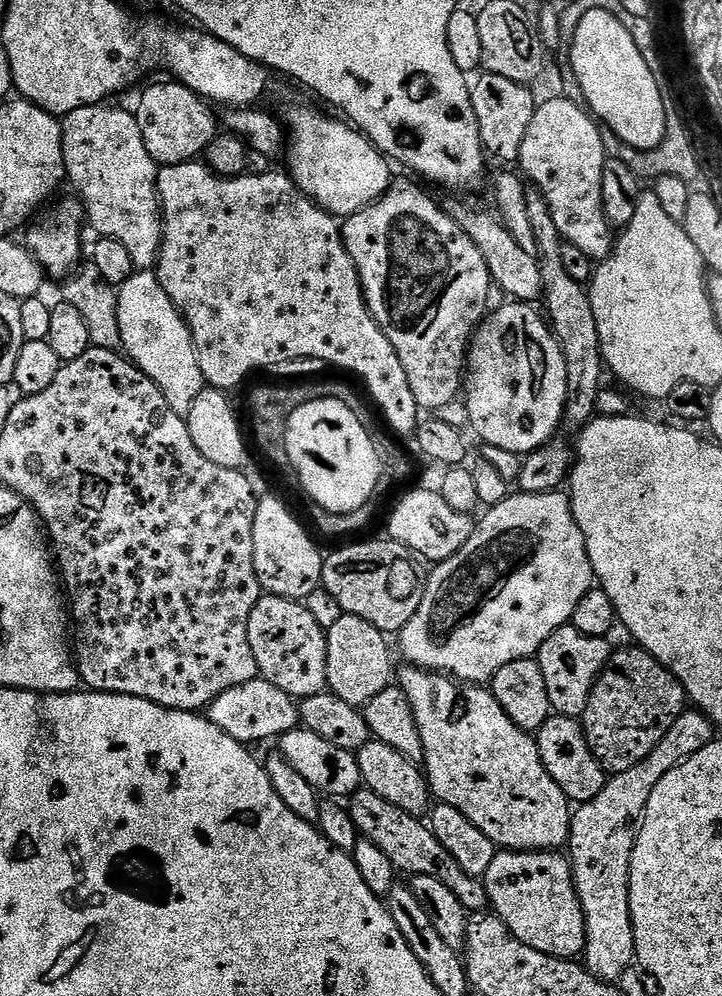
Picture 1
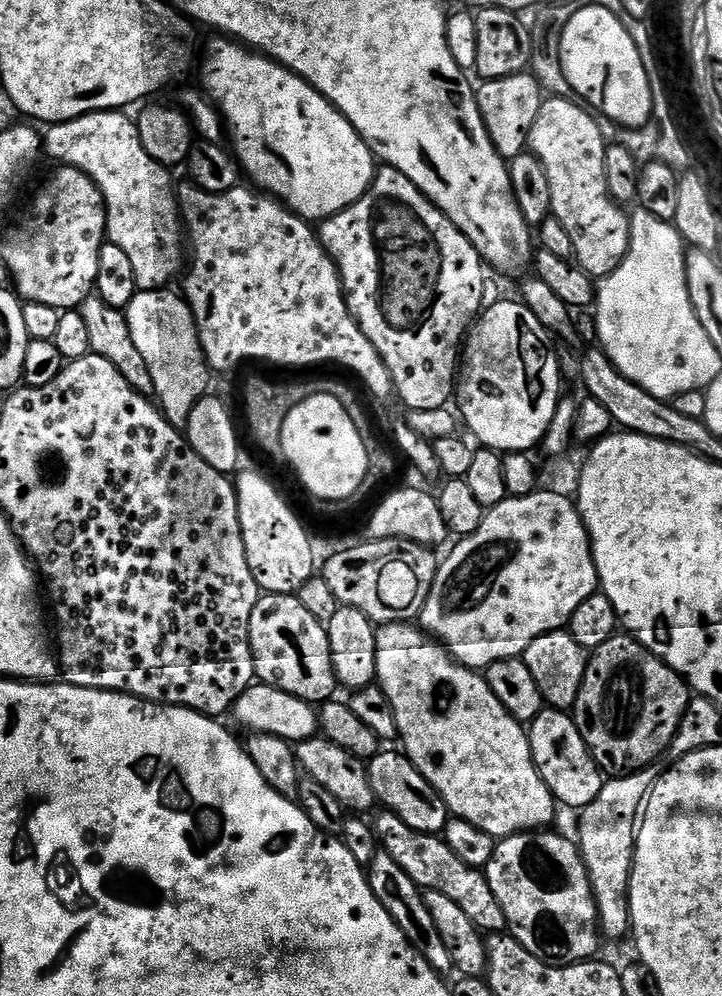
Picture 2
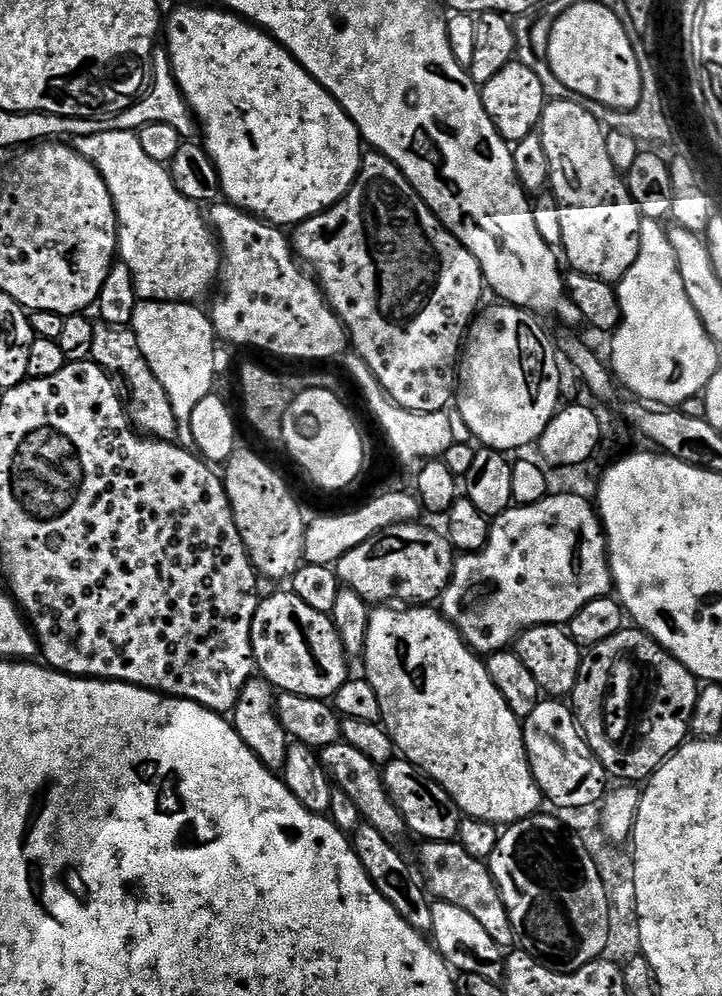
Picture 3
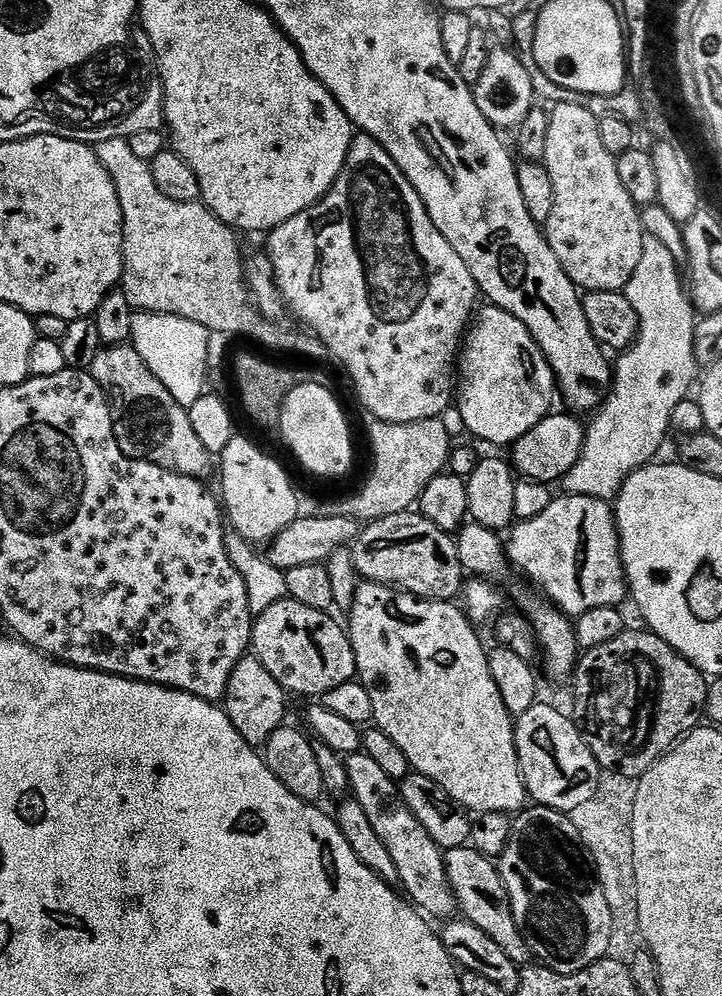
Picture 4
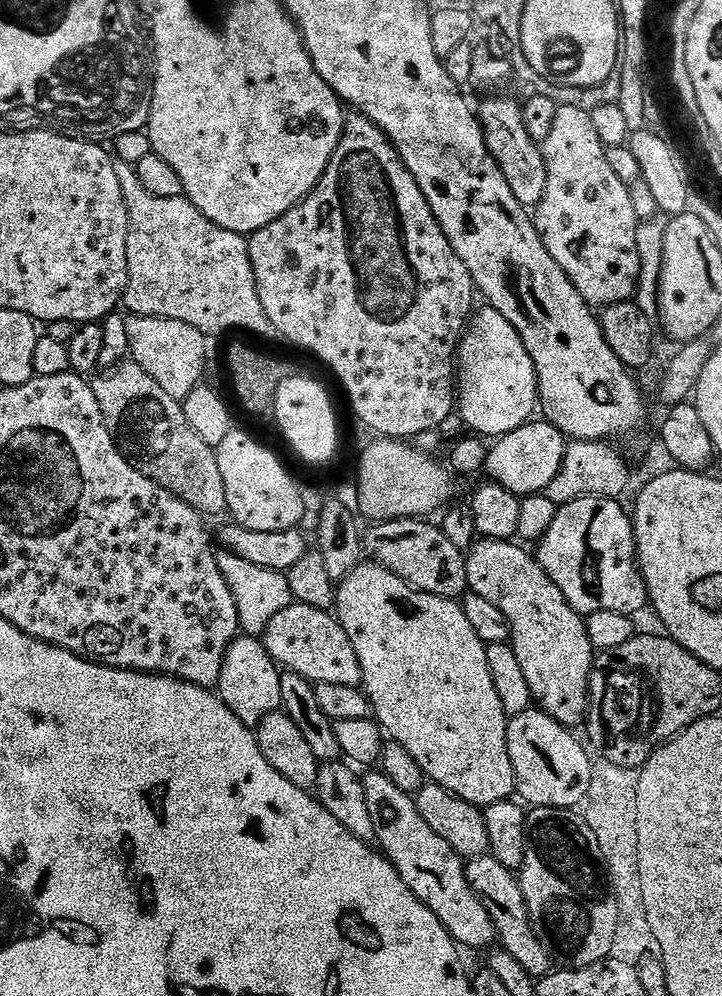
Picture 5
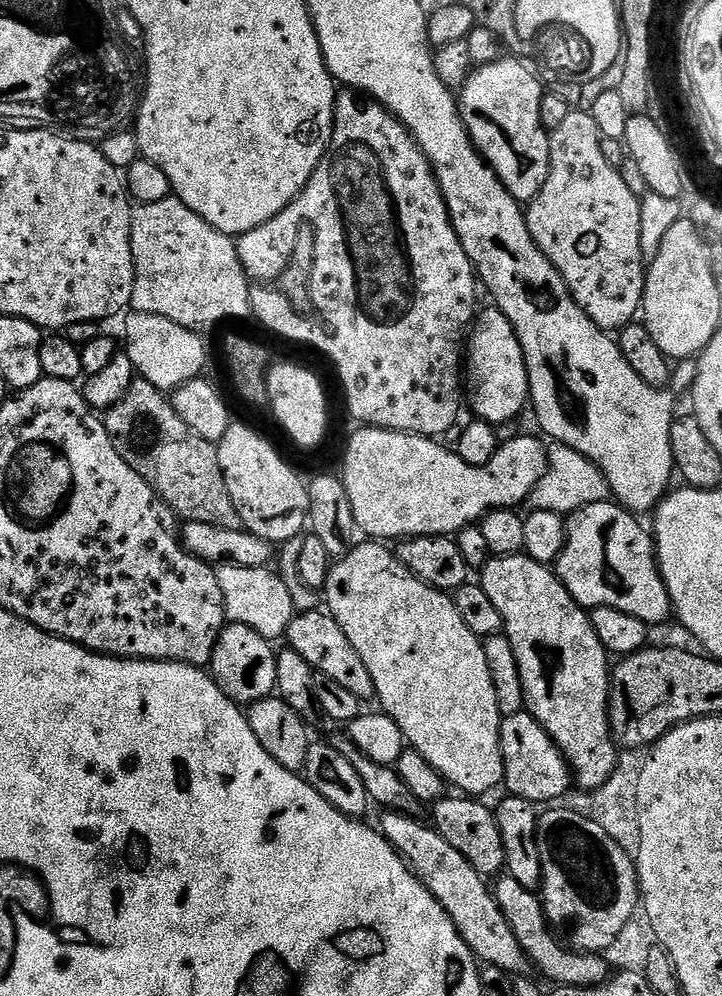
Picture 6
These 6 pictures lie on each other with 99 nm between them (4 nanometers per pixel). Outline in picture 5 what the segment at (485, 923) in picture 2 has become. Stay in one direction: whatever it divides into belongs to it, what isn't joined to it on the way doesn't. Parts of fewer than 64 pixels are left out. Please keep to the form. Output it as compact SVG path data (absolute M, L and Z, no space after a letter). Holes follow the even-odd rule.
M491 854L475 856L473 860L467 861L466 871L474 894L478 894L478 898L484 903L494 922L499 947L506 949L532 977L547 976L553 971L554 961L546 946L542 946L542 942L538 942L534 934L517 873L502 866L502 862L495 860Z

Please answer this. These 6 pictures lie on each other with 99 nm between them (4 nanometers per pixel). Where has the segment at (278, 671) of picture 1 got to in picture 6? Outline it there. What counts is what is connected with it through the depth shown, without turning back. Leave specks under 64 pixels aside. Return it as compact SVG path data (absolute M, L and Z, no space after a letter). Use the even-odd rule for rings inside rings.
M327 611L303 612L293 616L290 622L286 633L287 647L298 650L298 654L302 654L302 658L306 658L306 662L310 662L319 675L334 678L338 686L346 686L354 698L362 702L371 701L376 695L374 678L370 678L370 670L366 670L366 662L358 658L358 650L350 646L350 638L342 634L342 626L338 626L336 619L328 615Z

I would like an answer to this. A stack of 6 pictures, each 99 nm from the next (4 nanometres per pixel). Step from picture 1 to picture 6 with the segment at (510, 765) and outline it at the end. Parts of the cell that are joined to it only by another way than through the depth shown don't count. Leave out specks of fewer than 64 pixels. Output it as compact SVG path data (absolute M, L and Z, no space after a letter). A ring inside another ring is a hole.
M360 542L355 548L351 548L344 556L339 557L333 563L328 581L324 583L322 595L328 605L326 611L342 626L342 634L350 638L350 646L358 650L358 658L366 662L366 670L370 670L370 678L374 678L374 690L376 691L375 699L380 700L382 712L397 723L401 728L405 741L415 752L422 754L434 770L438 770L453 789L467 794L472 798L483 797L483 792L492 792L496 787L504 784L504 759L502 758L502 746L500 745L500 721L502 719L498 710L498 698L494 694L494 682L490 682L490 666L486 666L486 650L484 649L484 640L462 622L458 615L456 603L453 602L451 595L447 592L439 592L432 588L426 582L422 582L403 562L400 561L399 555L392 552L391 547L385 546L380 542Z

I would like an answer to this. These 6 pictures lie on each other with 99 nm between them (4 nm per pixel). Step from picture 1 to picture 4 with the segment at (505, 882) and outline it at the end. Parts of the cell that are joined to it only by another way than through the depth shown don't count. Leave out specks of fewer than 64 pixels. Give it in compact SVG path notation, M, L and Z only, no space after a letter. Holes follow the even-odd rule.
M528 806L513 819L510 842L498 861L502 882L506 882L506 892L510 894L514 922L518 922L522 938L526 938L533 957L543 967L558 974L574 974L578 970L586 970L586 966L607 957L607 946L610 945L610 902L606 902L606 894L596 881L596 873L579 838L569 813L553 808Z

